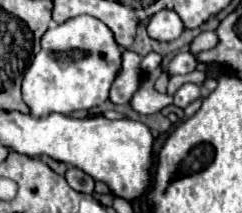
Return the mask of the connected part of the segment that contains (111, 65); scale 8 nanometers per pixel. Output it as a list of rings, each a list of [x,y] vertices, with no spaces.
[[[77,16],[65,24],[53,24],[41,38],[41,52],[33,58],[25,78],[23,78],[23,100],[29,106],[33,116],[49,114],[71,114],[75,110],[89,110],[103,104],[109,98],[109,88],[115,80],[117,70],[121,68],[121,52],[113,40],[111,30],[93,16]]]

